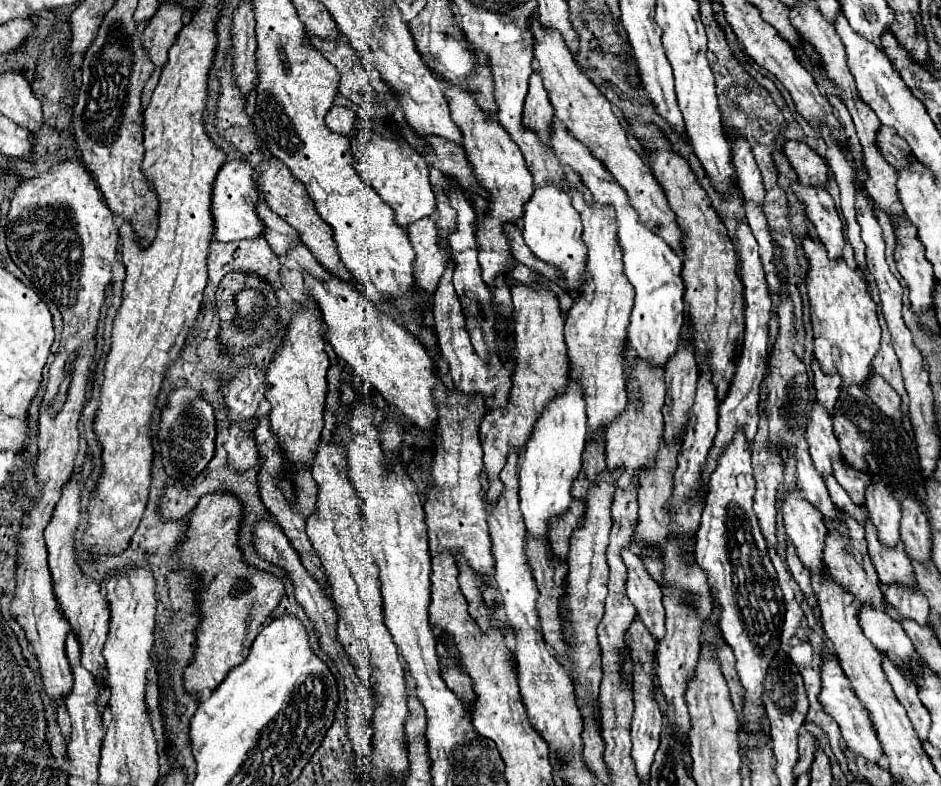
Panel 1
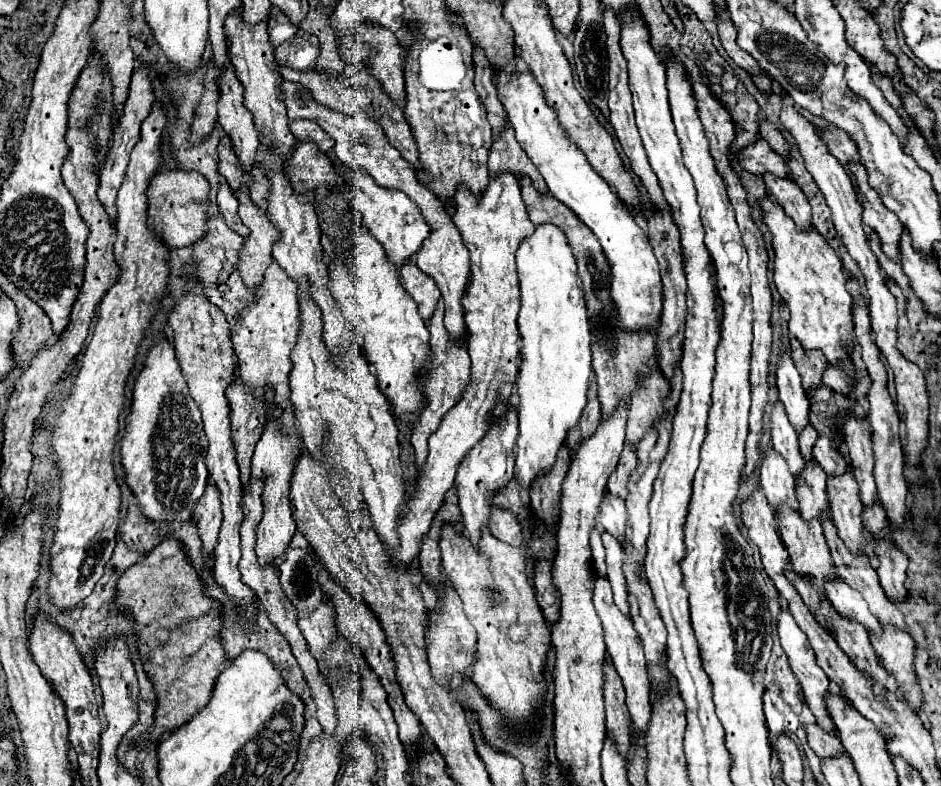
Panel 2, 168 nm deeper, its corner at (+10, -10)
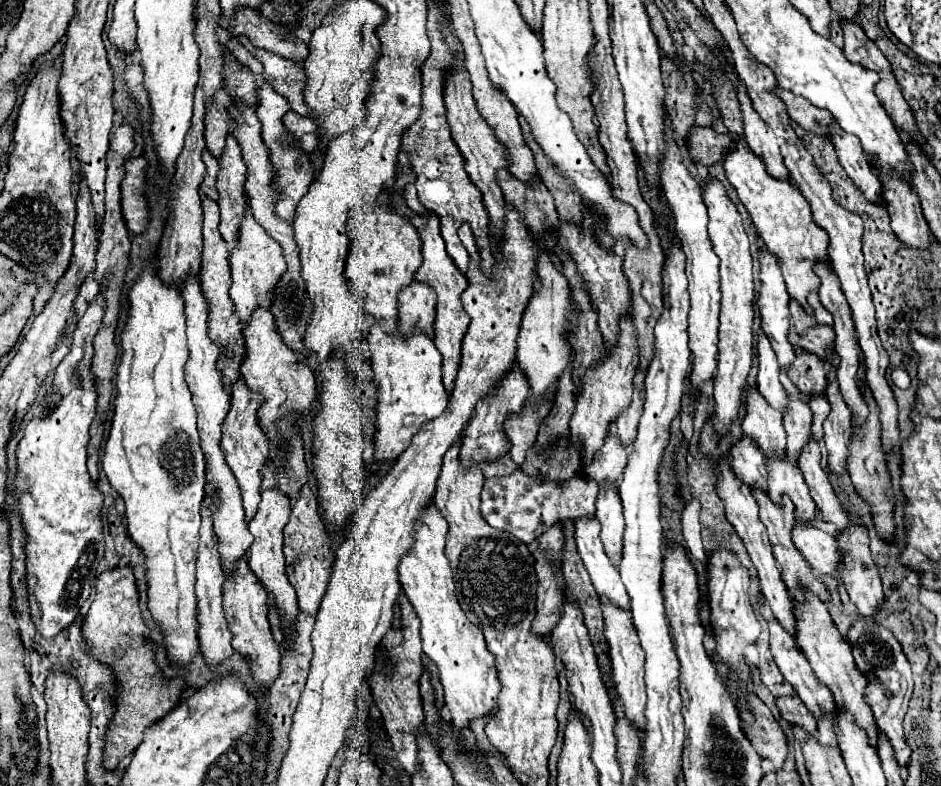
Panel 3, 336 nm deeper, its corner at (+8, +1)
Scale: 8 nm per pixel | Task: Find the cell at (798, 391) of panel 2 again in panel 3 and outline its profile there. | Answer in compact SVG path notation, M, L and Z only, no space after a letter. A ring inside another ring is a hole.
M761 251L759 257L761 257L761 275L759 275L761 287L759 287L759 295L757 295L757 307L759 307L761 319L763 319L763 331L777 353L781 369L787 373L795 361L795 349L789 343L789 329L793 327L791 315L789 315L789 295L787 295L787 287L785 287L785 281L783 281L781 269L777 267L775 257L769 251Z

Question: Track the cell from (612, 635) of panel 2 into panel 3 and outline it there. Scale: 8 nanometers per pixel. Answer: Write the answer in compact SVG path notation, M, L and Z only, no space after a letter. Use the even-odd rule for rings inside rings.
M595 517L575 519L575 539L577 551L591 575L591 581L601 597L607 597L619 609L629 609L629 597L625 585L621 583L619 571L607 559L603 551L603 543L599 539L601 525Z

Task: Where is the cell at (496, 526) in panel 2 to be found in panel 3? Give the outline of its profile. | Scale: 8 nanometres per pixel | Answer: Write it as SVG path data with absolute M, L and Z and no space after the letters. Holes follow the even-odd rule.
M521 469L509 477L501 479L485 479L485 487L481 493L481 513L485 521L501 531L507 531L519 537L523 543L535 541L543 535L555 521L577 519L595 515L595 501L599 495L599 487L591 477L575 475L571 481L565 481L557 487L551 481L537 481L521 473Z

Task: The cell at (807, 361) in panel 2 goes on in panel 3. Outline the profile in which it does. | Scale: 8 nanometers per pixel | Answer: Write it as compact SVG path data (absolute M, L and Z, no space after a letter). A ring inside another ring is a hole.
M791 299L791 305L789 305L789 307L791 307L791 321L793 321L793 327L795 327L795 331L797 331L799 335L817 325L815 317L813 317L813 315L807 315L807 313L803 311L803 307L801 307L797 301Z

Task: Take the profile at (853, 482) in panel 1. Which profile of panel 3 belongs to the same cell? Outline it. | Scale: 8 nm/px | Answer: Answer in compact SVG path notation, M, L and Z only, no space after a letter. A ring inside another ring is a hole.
M811 397L809 407L813 411L813 439L821 443L823 441L823 421L829 415L829 401L825 397Z

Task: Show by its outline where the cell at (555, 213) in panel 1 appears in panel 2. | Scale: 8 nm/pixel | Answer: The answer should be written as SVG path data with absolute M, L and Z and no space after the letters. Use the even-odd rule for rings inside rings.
M541 224L535 228L531 236L521 242L517 250L517 272L521 280L521 310L519 310L519 376L517 376L517 392L521 398L519 404L519 454L517 454L517 480L527 486L547 472L557 456L559 446L567 438L567 430L579 422L579 416L587 402L587 386L591 378L591 334L587 308L581 288L581 278L577 276L577 262L573 260L573 252L569 252L569 244L565 234L555 224Z

